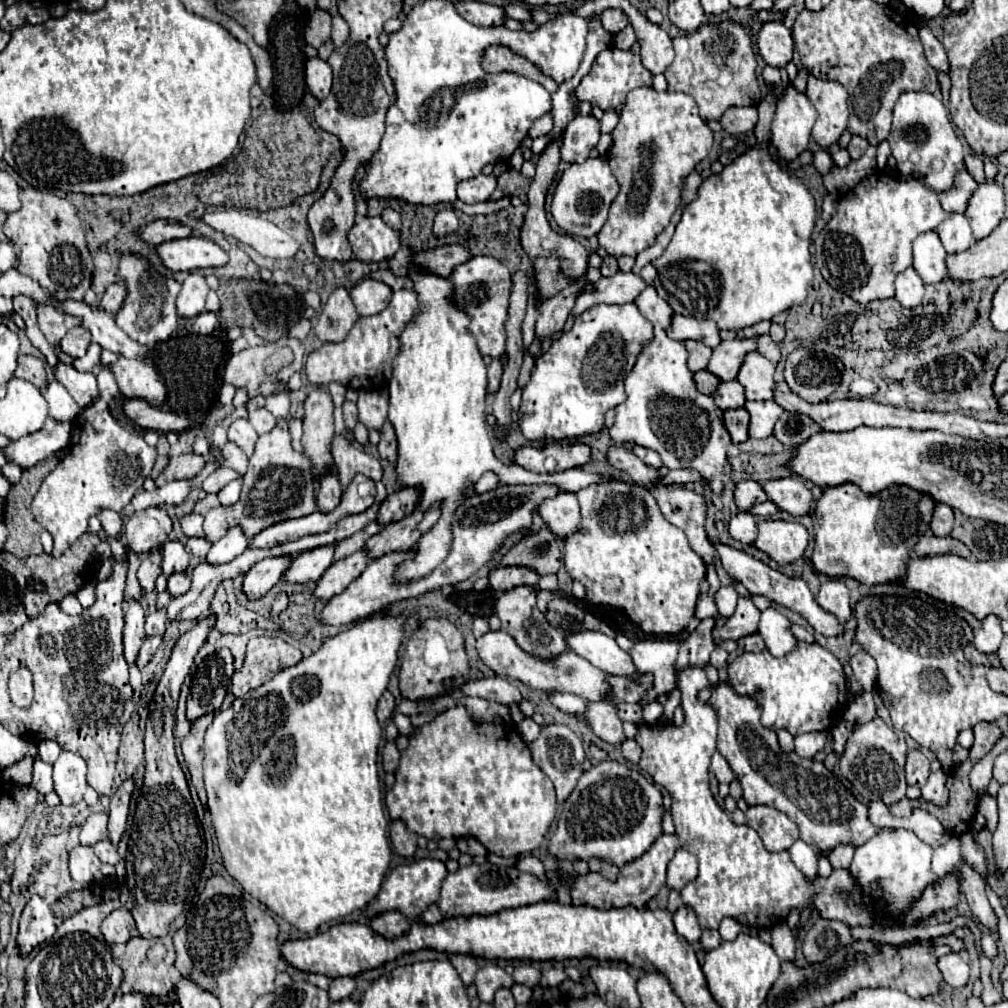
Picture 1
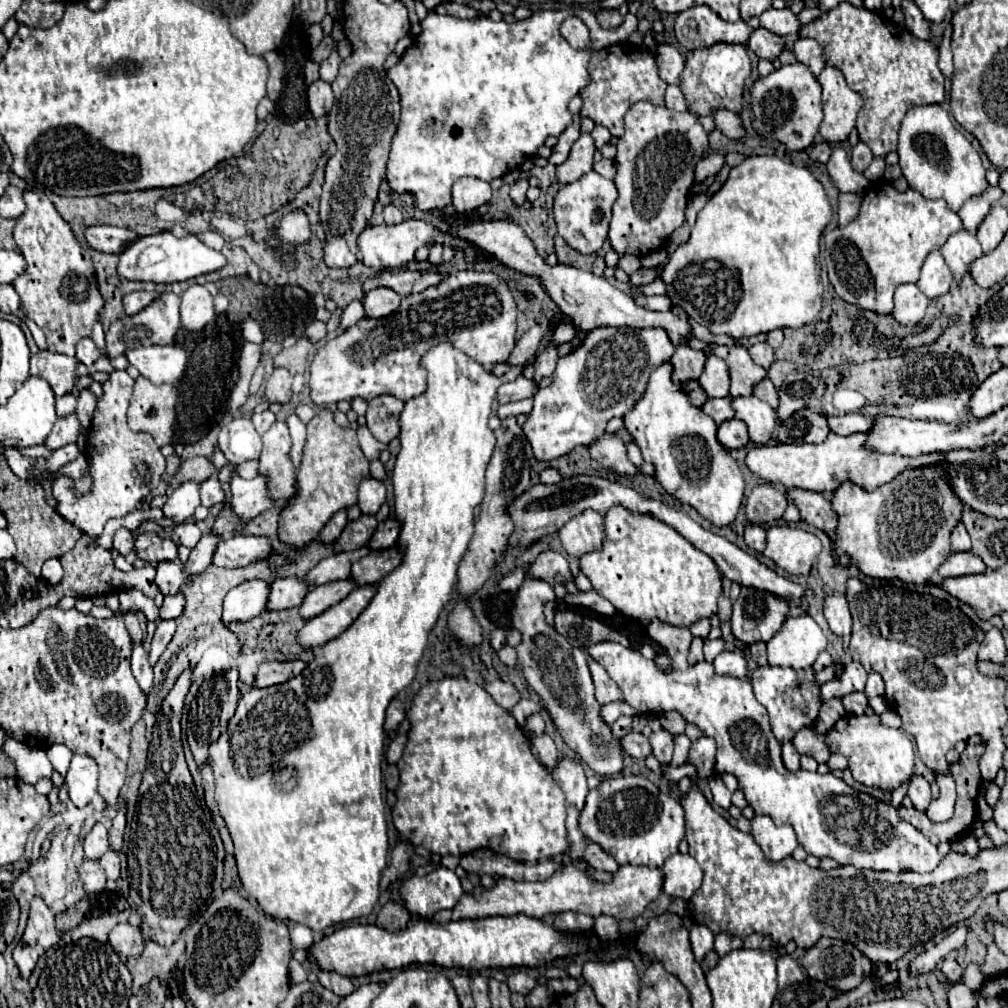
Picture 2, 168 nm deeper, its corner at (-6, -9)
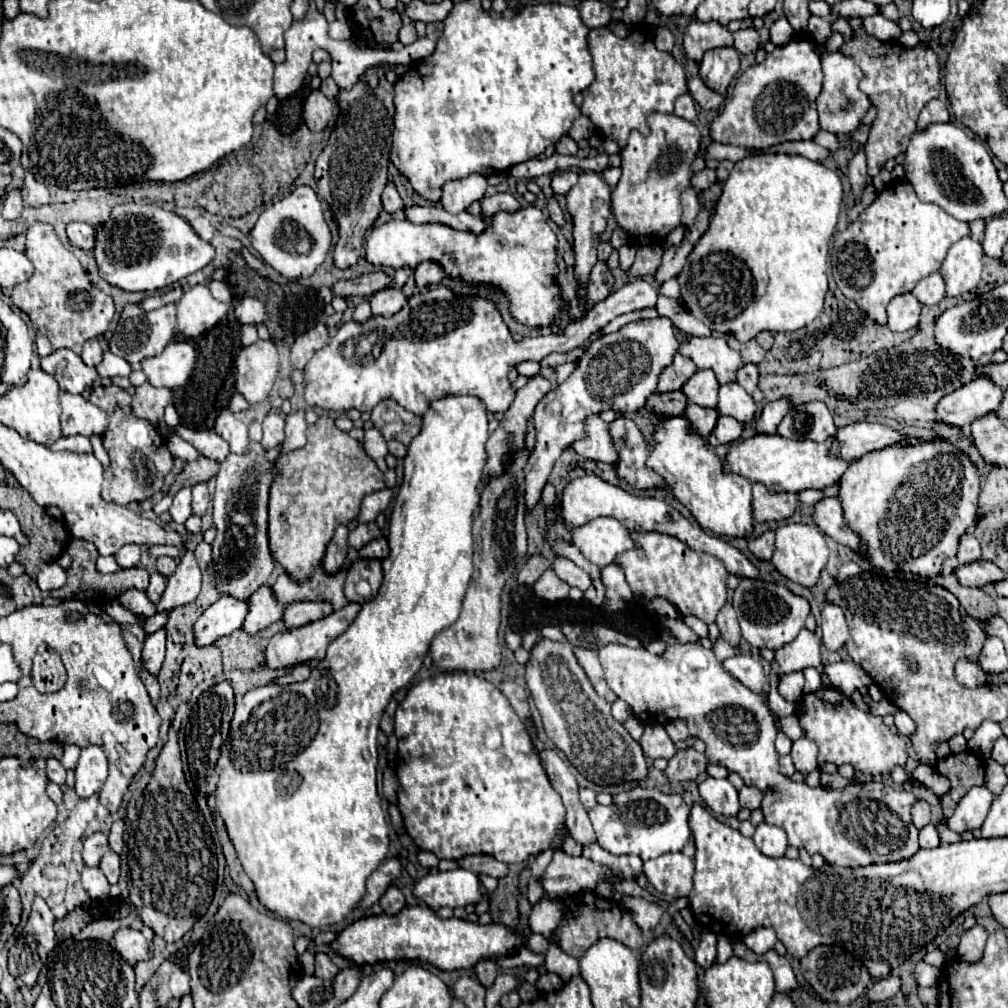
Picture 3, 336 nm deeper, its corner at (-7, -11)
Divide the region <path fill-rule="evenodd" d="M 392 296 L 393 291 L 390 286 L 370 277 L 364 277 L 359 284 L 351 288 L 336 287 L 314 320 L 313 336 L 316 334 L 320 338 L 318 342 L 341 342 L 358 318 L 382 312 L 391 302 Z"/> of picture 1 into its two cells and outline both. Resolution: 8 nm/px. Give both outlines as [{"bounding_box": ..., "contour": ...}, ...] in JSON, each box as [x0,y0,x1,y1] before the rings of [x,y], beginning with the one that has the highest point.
[{"bounding_box":[348,277,393,317],"contour":[[[364,277],[359,284],[348,288],[348,291],[354,307],[361,317],[382,312],[391,302],[393,296],[390,286],[370,277]]]},{"bounding_box":[313,286,361,342],"contour":[[[345,286],[336,287],[327,301],[314,320],[313,336],[320,338],[318,342],[341,342],[361,316]]]}]

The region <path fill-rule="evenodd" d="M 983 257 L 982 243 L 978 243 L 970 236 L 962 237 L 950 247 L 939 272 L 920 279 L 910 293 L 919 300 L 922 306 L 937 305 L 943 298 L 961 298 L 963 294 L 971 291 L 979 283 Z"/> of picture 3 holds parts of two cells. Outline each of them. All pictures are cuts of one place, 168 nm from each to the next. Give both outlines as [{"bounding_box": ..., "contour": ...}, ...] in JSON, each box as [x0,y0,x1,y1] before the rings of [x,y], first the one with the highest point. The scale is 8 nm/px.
[{"bounding_box":[939,236,984,298],"contour":[[[970,236],[952,245],[939,268],[945,280],[946,298],[961,298],[980,281],[984,257],[982,243]]]},{"bounding_box":[911,272,946,306],"contour":[[[938,272],[928,275],[917,282],[911,292],[922,306],[933,306],[946,298],[945,280]]]}]

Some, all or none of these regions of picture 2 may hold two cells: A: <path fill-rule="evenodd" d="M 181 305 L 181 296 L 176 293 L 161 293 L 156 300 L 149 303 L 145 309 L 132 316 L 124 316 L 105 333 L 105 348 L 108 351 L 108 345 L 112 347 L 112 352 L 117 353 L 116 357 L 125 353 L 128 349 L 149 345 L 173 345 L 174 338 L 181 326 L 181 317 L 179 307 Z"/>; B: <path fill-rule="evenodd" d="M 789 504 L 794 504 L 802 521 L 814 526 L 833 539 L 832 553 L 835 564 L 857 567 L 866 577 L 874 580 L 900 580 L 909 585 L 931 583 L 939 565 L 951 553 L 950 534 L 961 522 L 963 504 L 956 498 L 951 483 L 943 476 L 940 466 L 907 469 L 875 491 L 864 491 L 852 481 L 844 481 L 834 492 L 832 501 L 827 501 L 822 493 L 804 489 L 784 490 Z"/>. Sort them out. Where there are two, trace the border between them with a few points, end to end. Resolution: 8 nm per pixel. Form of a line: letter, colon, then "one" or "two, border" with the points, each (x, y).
A: one
B: two, border (831, 502), (831, 509), (836, 516), (832, 538)

